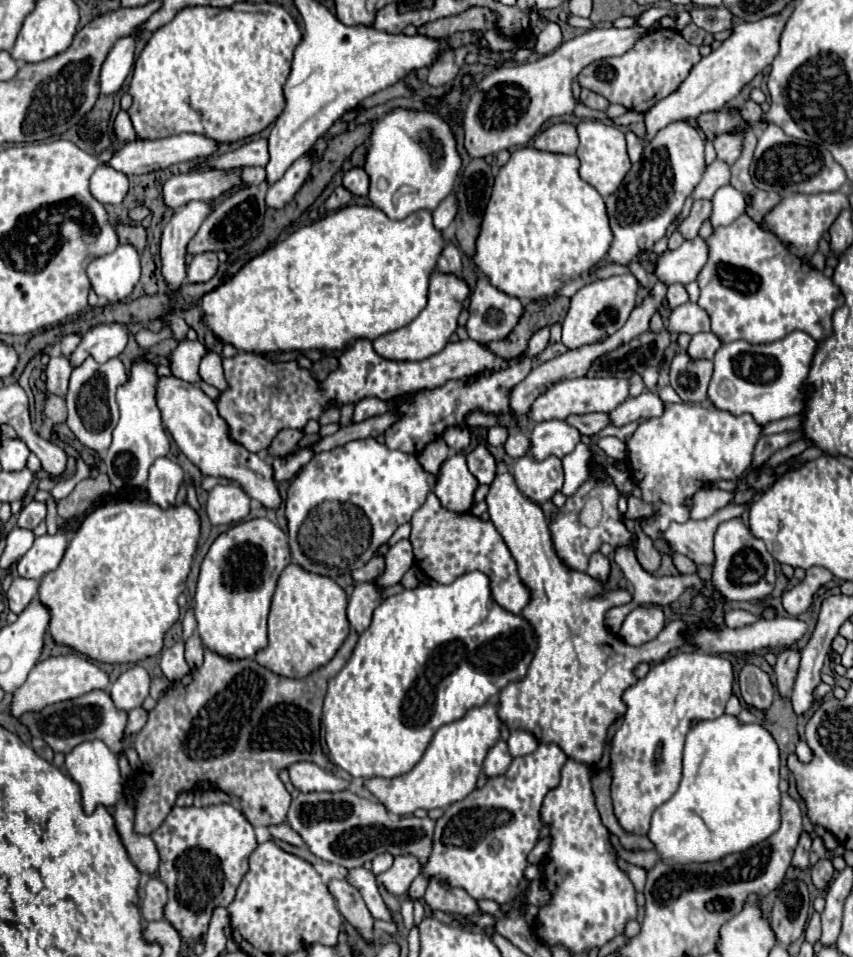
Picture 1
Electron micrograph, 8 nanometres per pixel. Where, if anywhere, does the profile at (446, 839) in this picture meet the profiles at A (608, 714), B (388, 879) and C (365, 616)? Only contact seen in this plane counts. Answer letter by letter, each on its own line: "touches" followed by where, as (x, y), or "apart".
A: touches (557, 745)
B: touches (412, 881)
C: apart

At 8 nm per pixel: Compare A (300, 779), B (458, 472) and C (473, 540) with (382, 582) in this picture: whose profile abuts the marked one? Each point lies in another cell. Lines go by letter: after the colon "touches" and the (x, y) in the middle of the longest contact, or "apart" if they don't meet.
A: apart
B: apart
C: touches (412, 550)

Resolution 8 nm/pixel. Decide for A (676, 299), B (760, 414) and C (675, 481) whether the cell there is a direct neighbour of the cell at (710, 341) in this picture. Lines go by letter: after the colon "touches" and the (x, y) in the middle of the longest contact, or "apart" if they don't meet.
A: apart
B: touches (716, 351)
C: apart

